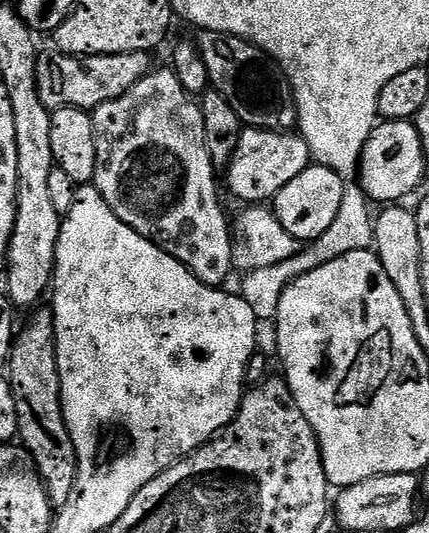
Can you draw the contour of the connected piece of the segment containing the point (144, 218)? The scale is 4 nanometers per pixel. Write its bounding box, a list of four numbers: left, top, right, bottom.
[90,68,233,287]

